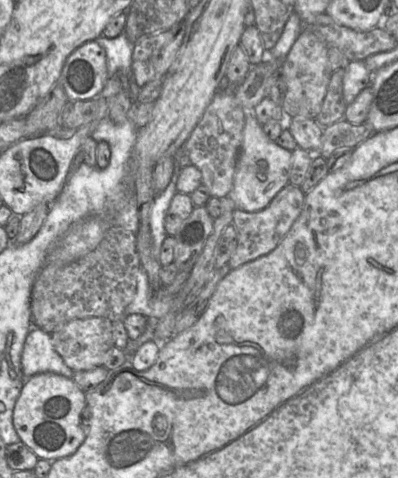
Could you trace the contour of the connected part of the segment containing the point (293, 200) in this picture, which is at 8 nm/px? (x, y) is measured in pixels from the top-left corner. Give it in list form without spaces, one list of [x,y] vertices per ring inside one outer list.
[[[288,183],[261,210],[247,212],[235,208],[232,213],[232,224],[237,230],[237,246],[227,263],[229,268],[231,270],[238,268],[249,261],[271,252],[285,237],[299,216],[304,205],[304,197],[305,193],[300,189],[300,186]]]

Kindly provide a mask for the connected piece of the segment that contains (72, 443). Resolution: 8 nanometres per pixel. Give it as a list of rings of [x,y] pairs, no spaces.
[[[41,373],[26,378],[13,411],[13,425],[21,440],[39,459],[55,461],[73,455],[87,436],[81,423],[86,393],[71,378]]]

